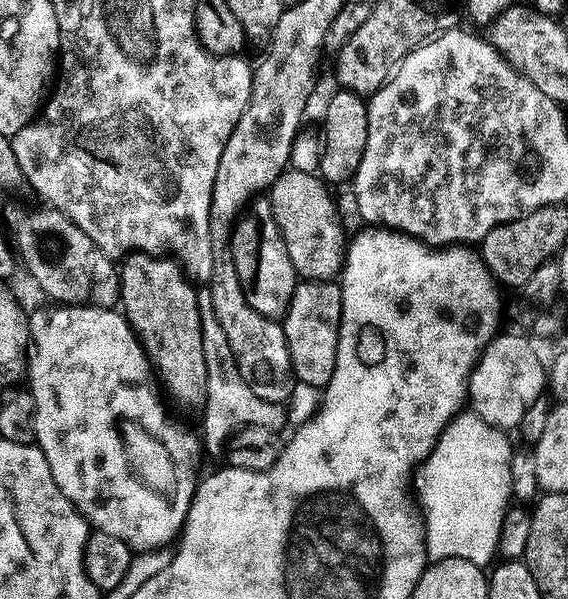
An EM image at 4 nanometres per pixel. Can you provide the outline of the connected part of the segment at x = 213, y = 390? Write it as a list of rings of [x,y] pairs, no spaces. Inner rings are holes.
[[[209,288],[198,289],[198,306],[200,307],[200,335],[204,343],[204,367],[206,368],[206,404],[201,410],[201,413],[203,412],[202,429],[200,428],[200,437],[205,448],[207,445],[210,449],[221,450],[231,434],[244,425],[273,423],[275,426],[282,424],[285,426],[288,421],[287,406],[276,401],[260,399],[260,395],[252,391],[244,375],[240,375],[238,364],[232,355],[232,347],[228,347],[228,335],[224,335],[224,327],[220,327],[220,319],[216,319]]]

